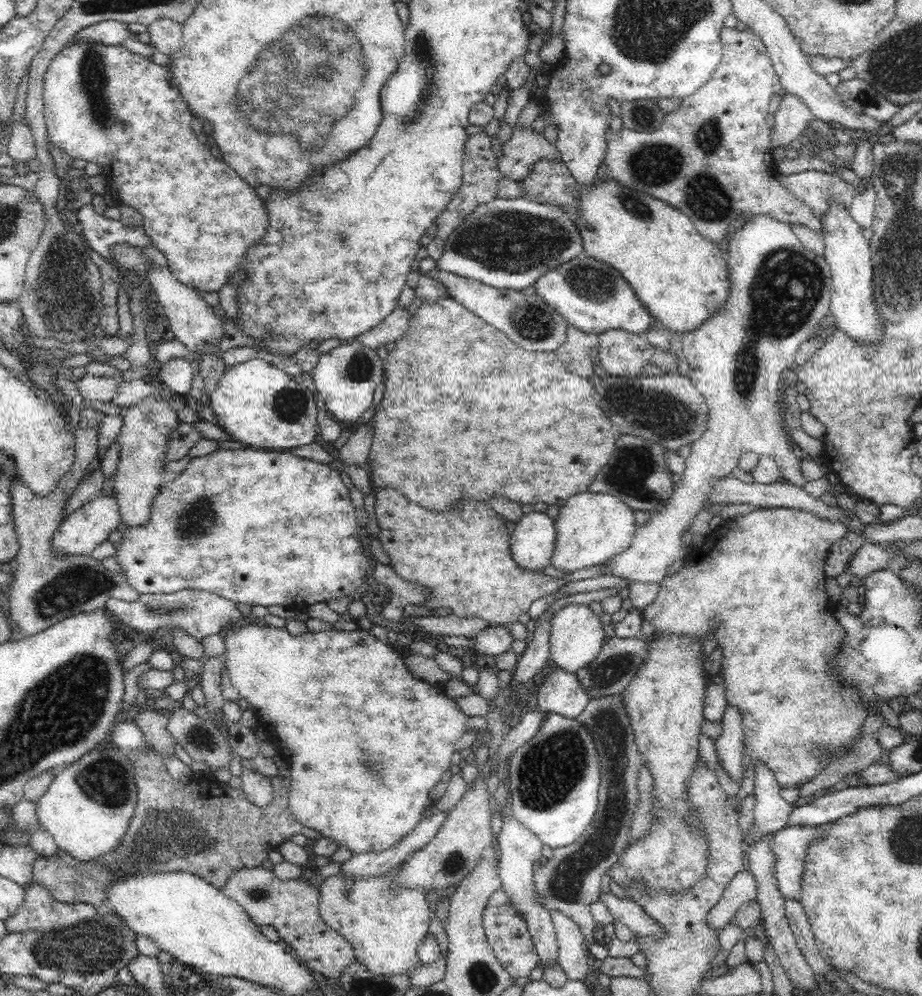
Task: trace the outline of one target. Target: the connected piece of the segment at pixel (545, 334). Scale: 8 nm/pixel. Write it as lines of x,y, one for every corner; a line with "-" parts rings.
437,266
434,270
428,271
428,276
442,282
449,290
449,296
468,307
488,324
501,330
508,338
526,350
556,352
566,342
567,328
570,324
536,293
526,296
521,291
492,288
474,279
442,272

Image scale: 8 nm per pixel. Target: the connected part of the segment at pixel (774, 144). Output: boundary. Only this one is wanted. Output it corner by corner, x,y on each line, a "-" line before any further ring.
787,93
780,109
775,112
774,124
770,128
768,138
771,150
789,147
793,140
802,135
813,117
810,110
798,98

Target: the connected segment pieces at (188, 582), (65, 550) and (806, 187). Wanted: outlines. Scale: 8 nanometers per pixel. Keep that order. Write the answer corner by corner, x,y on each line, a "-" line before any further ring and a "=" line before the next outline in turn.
253,449
219,450
204,457
197,457
182,474
167,480
152,502
151,516
144,526
130,526
120,538
114,557
120,565
120,575
138,594
170,594
181,590
199,590
216,594
236,604
250,606
284,606
289,610
305,609
318,602
328,602
353,595
360,586
362,578
369,571
369,563
362,555
358,531
356,531
355,508
350,501
349,483
335,466
309,462
286,452
258,451
=
96,496
86,506
82,506
74,514
68,516
66,520
63,520
54,530
52,534
52,540
50,540
50,547
52,547
52,553
54,555
60,555
60,557
67,557
70,555
82,555
91,556
92,550
96,546
100,546
102,542
109,538
109,534
118,527
121,523
121,517
116,500
113,496
=
806,169
788,175
778,174
778,179
782,187
801,199
820,222
827,213
827,204
840,203
849,210
858,194
853,185
834,172

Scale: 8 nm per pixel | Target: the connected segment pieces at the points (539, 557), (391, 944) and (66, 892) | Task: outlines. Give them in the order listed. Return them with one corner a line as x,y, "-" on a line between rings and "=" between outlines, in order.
547,513
523,514
511,534
511,557
520,569
541,571
550,566
556,546
555,520
=
400,866
386,874
352,879
338,874
319,886
318,910
325,924
337,931
353,947
354,964
362,964
373,976
402,976
419,966
418,946
430,935
431,912
420,887
392,890
392,880
=
144,744
126,755
136,771
134,781
137,786
137,804
133,818
130,819
128,828
118,846
88,861
80,861
63,850
58,850
52,856
38,853
38,858
34,860
32,881
49,890
58,902
90,903
98,906
107,900
107,884
114,883
115,879
127,879
135,875
165,871
186,871
198,875
202,881
222,891
230,874
245,867
265,866
268,852
278,849
290,836
303,834
310,840
320,839
318,831
301,825
289,809
290,778
282,778
278,775
270,778
273,785
273,799
267,807
262,808
250,804
238,784
232,790
228,786
220,786
212,778
194,776
192,790
188,790
186,786
182,786
181,782
174,781
170,776
162,757
154,754
154,751

